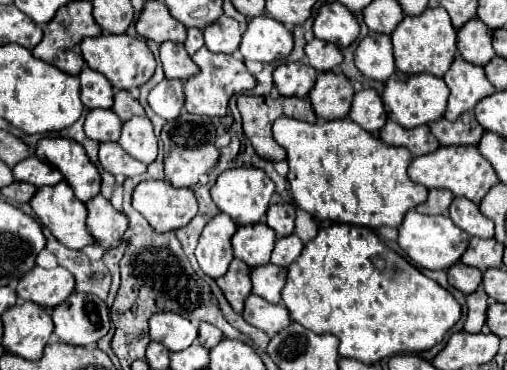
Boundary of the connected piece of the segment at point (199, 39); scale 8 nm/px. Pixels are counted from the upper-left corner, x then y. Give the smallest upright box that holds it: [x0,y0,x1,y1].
[185,29,205,55]

